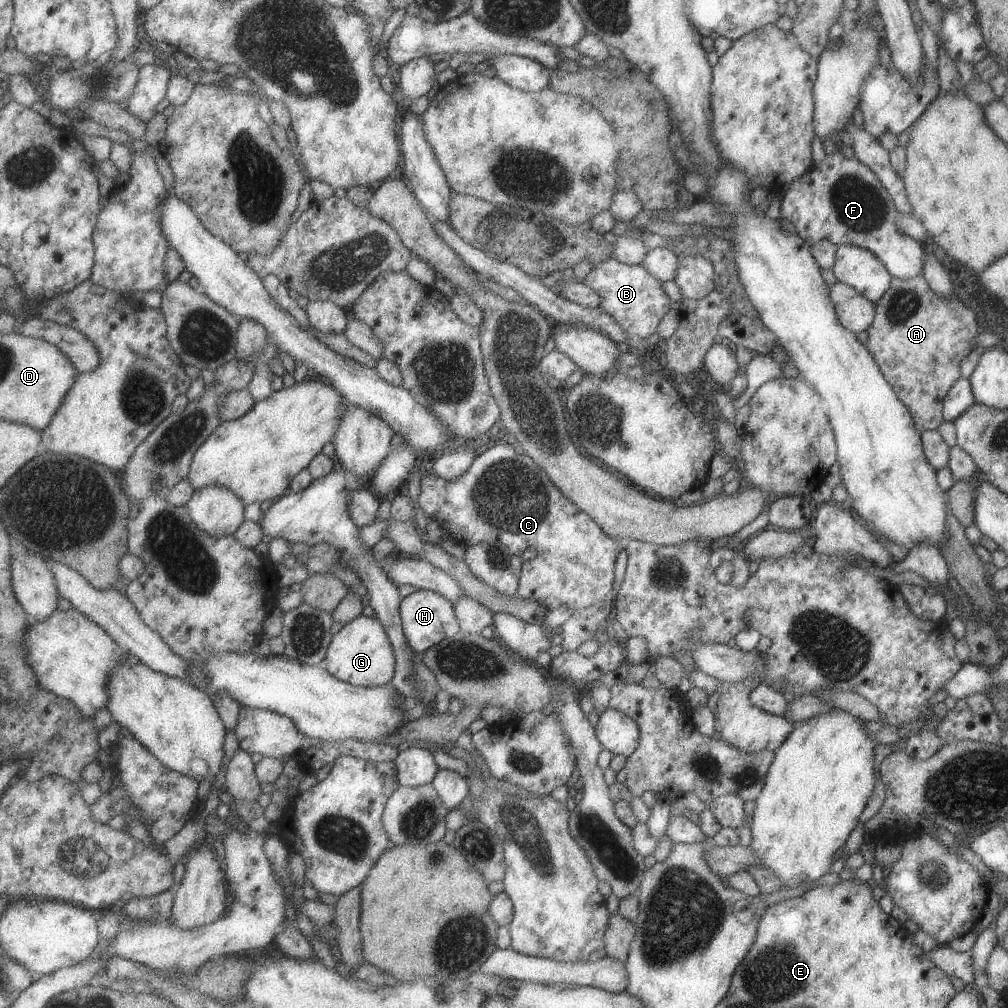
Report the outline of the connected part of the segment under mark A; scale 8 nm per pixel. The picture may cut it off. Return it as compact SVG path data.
M922 275L908 279L891 277L889 288L876 302L875 316L865 330L868 336L865 348L897 398L907 407L919 434L935 430L942 423L943 399L949 387L960 377L959 362L975 348L977 327L975 315L965 303L957 296L948 299L937 296Z

